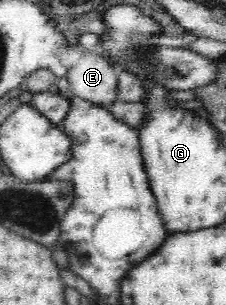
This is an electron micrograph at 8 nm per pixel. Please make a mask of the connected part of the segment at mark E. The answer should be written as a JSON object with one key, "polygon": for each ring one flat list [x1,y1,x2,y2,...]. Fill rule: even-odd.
{"polygon":[[83,51,79,61,67,69,66,75,74,97,92,101,101,107,111,107,119,100,118,71,102,56]]}

